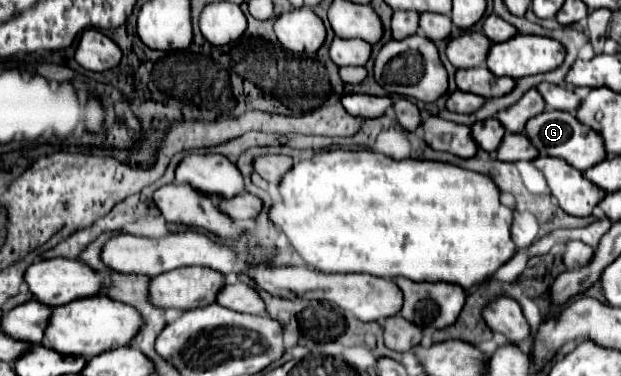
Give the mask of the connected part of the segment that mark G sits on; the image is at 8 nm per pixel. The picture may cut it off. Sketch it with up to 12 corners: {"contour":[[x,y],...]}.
{"contour":[[543,111],[523,133],[539,155],[577,171],[605,159],[603,141],[565,111]]}

